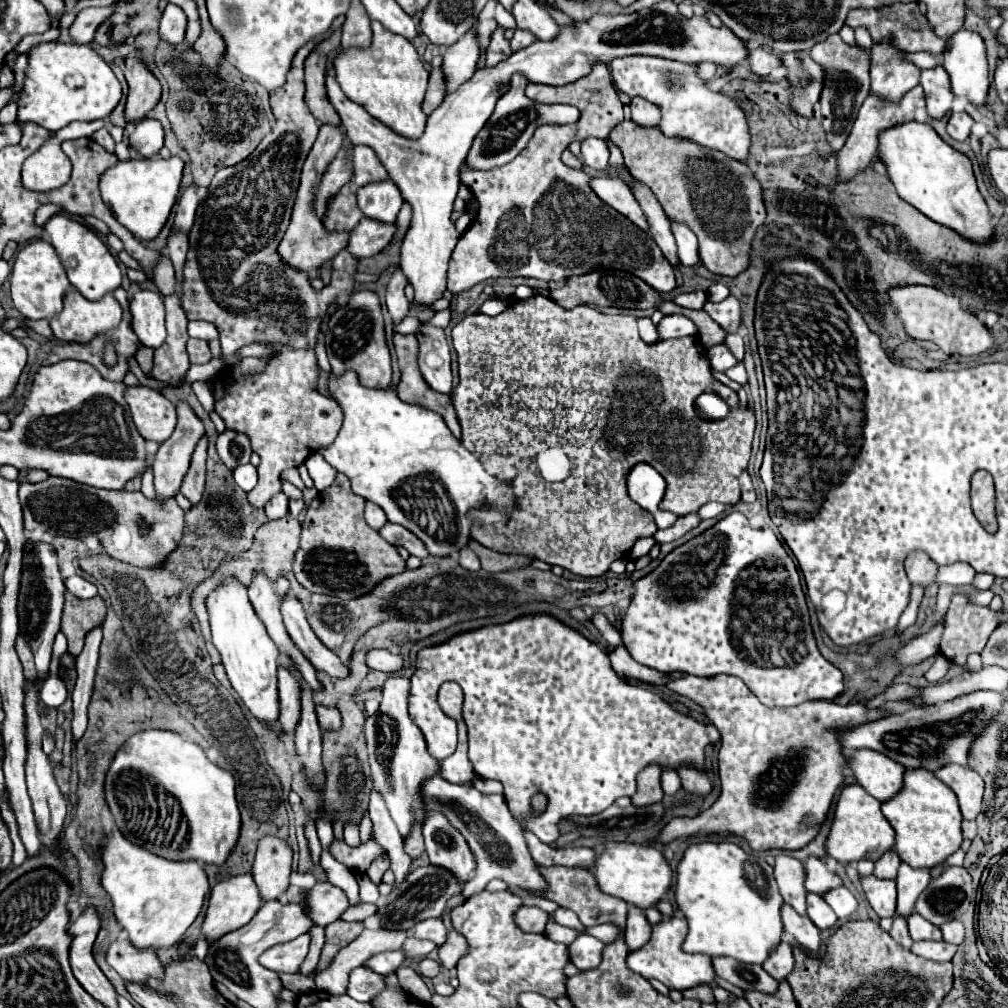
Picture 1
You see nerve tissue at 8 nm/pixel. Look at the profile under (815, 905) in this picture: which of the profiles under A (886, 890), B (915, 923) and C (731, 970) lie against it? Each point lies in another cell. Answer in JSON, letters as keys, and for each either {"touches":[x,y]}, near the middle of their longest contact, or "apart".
{"A":"apart","B":"apart","C":"apart"}

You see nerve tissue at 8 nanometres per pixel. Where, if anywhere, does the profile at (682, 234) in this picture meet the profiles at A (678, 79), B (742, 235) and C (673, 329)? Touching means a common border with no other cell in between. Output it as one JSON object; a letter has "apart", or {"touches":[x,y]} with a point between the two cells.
{"A":"apart","B":{"touches":[692,231]},"C":"apart"}

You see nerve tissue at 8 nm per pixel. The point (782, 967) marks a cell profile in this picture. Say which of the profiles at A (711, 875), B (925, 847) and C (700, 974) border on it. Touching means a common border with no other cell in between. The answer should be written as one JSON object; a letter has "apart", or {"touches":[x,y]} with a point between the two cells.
{"A":{"touches":[770,951]},"B":"apart","C":"apart"}

